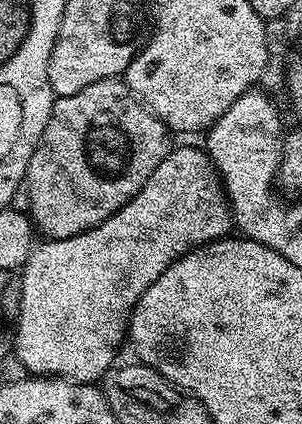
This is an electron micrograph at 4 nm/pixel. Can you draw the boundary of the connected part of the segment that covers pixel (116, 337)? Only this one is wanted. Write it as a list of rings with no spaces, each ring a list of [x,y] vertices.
[[[184,146],[181,150],[169,149],[168,153],[164,155],[164,159],[158,164],[158,168],[154,168],[150,180],[146,180],[144,187],[122,209],[114,212],[114,216],[110,216],[102,224],[98,224],[78,236],[41,241],[41,246],[39,243],[24,261],[18,274],[20,277],[20,311],[16,314],[16,354],[20,357],[21,364],[28,369],[25,371],[32,376],[59,376],[73,382],[95,383],[97,380],[103,379],[107,371],[112,369],[117,361],[115,358],[116,353],[120,350],[120,345],[125,345],[132,309],[136,307],[138,300],[146,292],[146,288],[150,288],[150,284],[154,284],[154,280],[158,280],[158,276],[162,276],[162,272],[166,272],[166,268],[170,268],[170,264],[177,258],[189,254],[192,249],[203,246],[205,242],[216,242],[219,238],[225,237],[226,232],[231,231],[233,226],[234,219],[230,203],[222,189],[221,179],[207,153],[203,149],[195,150],[192,146]]]

